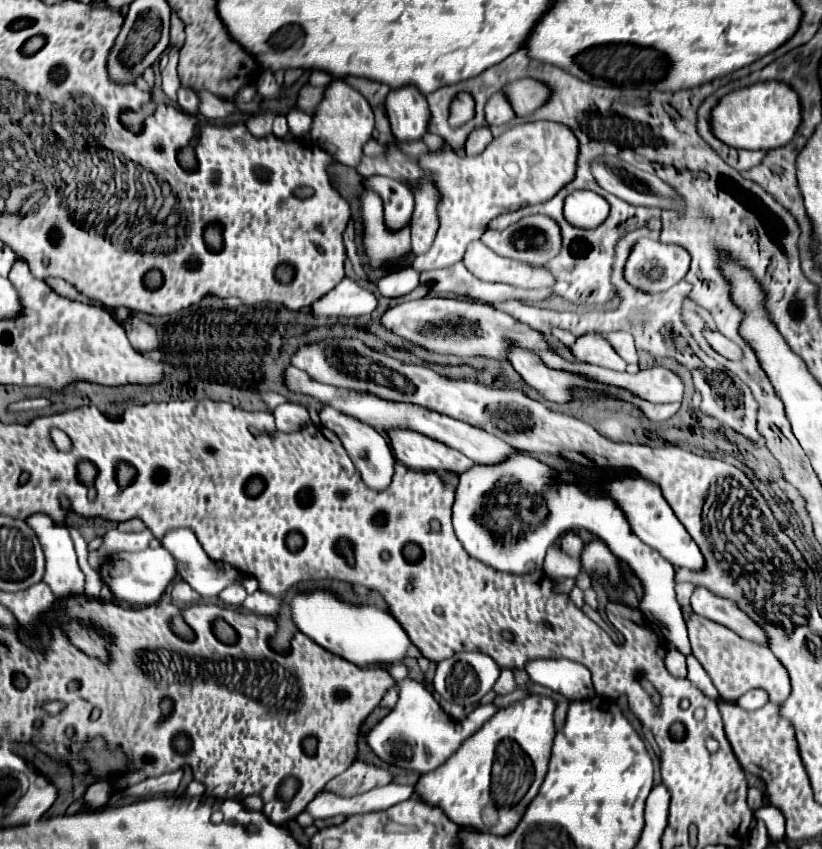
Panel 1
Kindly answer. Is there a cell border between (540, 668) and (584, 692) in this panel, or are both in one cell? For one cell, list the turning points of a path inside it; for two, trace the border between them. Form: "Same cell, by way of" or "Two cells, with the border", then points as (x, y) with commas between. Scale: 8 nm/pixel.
Same cell, by way of (563, 678)

